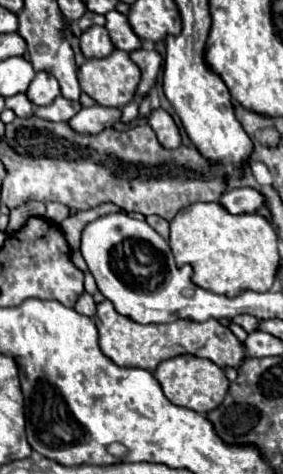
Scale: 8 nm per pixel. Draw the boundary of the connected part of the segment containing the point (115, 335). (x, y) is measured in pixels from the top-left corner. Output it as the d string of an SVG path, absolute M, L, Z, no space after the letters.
M104 300L98 304L98 312L94 318L94 324L100 332L100 348L102 352L118 366L132 366L132 368L144 368L154 372L160 362L192 354L198 358L212 360L216 366L232 366L240 368L244 362L244 342L240 342L230 328L222 326L216 318L210 318L206 322L188 322L188 320L176 320L170 324L136 324L126 316L116 314L116 308L112 302Z

